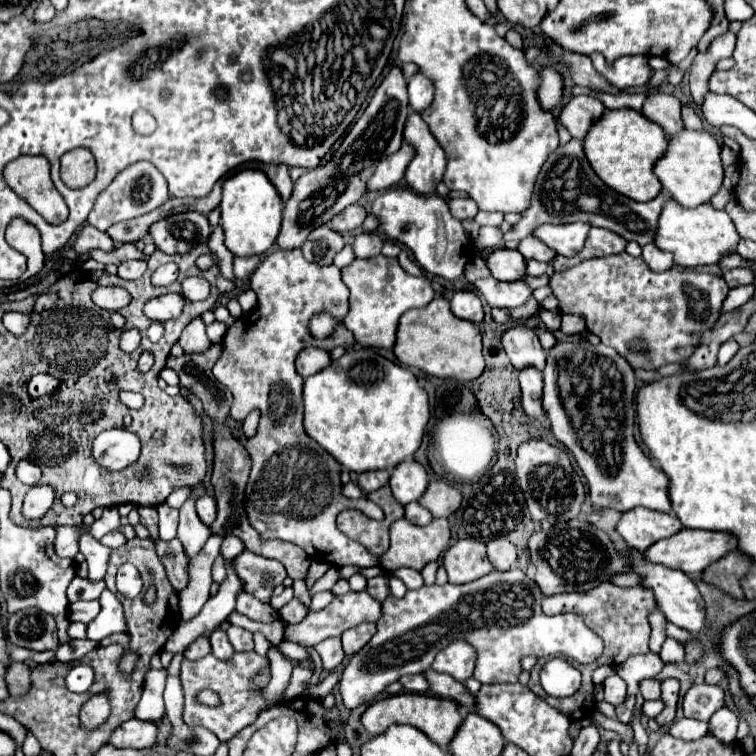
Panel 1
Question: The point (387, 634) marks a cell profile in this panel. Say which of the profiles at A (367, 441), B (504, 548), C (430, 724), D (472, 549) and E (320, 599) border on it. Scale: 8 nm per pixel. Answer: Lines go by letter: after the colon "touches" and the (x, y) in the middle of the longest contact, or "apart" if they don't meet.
A: apart
B: touches (505, 570)
C: touches (377, 698)
D: touches (472, 581)
E: apart

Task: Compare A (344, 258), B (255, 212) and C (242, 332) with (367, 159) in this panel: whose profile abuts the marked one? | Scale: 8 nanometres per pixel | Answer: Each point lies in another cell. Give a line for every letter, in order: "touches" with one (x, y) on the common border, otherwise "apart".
A: touches (340, 250)
B: touches (280, 224)
C: touches (304, 256)

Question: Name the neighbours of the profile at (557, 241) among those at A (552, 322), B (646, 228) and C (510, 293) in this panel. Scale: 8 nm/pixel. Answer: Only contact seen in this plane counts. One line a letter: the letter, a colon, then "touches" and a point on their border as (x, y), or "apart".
A: apart
B: touches (561, 224)
C: apart

